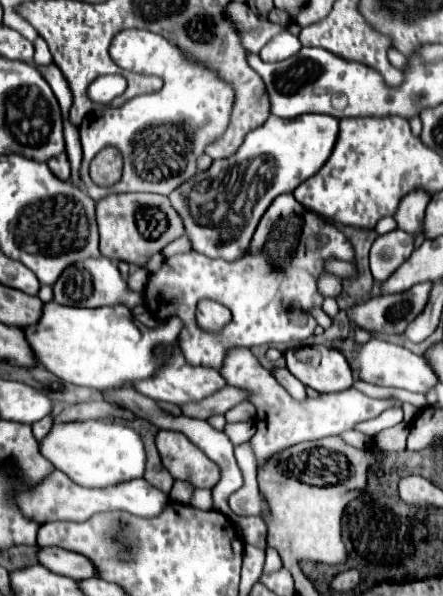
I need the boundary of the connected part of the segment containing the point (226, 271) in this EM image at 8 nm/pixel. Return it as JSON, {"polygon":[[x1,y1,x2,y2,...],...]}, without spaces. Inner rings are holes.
{"polygon":[[287,193,287,195,279,195,265,211,251,239,251,247,243,257,235,261,209,259,207,255,201,255,197,251,187,251,167,257,159,271,149,273,143,293,145,305,151,313,155,313,159,321,167,321,167,317,179,317,183,321,183,329,179,333,179,349,187,359,187,363,195,367,211,367,219,371,223,367,227,353,235,347,251,349,251,347,275,345,275,343,301,343,303,339,313,337,317,321,311,315,311,309,323,305,323,297,317,291,317,277,325,271,325,263,331,259,355,261,355,251,351,241,333,223,305,209,299,201,295,201,291,193],[257,233,267,233,267,239,259,247,257,247],[201,299,217,299,219,303,231,309,233,319,219,333,211,333,199,327,195,319,195,307,197,301]]}

